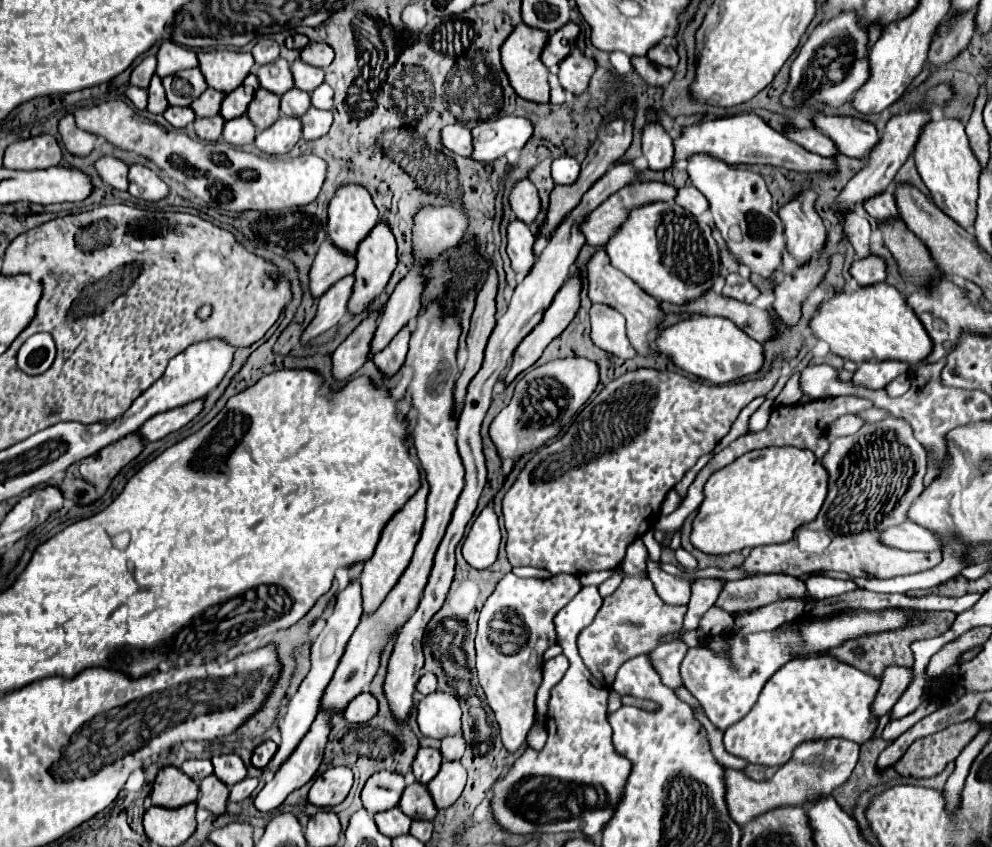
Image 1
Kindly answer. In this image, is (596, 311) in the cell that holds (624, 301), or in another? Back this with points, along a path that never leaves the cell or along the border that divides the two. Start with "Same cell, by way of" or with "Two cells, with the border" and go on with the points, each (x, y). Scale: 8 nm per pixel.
Two cells, with the border (593, 303), (610, 305), (612, 308), (617, 308), (618, 312), (624, 315), (628, 340), (637, 353)

